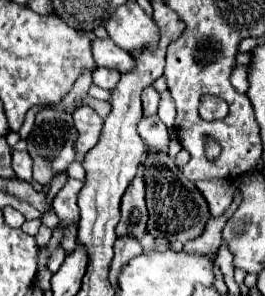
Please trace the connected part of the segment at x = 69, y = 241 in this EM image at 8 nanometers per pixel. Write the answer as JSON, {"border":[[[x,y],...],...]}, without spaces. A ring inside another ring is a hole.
{"border":[[[66,225],[64,227],[66,231],[62,231],[62,243],[60,243],[60,247],[66,251],[66,255],[68,253],[72,253],[74,251],[74,245],[76,245],[76,237],[77,237],[77,225]]]}

